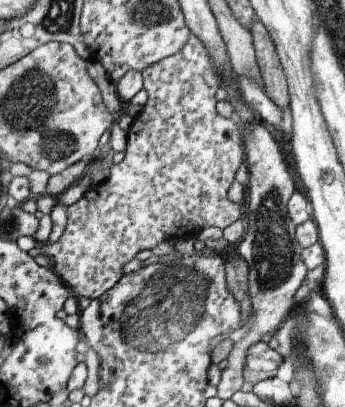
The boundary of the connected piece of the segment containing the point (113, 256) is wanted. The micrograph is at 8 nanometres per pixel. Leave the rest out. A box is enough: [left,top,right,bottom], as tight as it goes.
[29,34,243,299]

